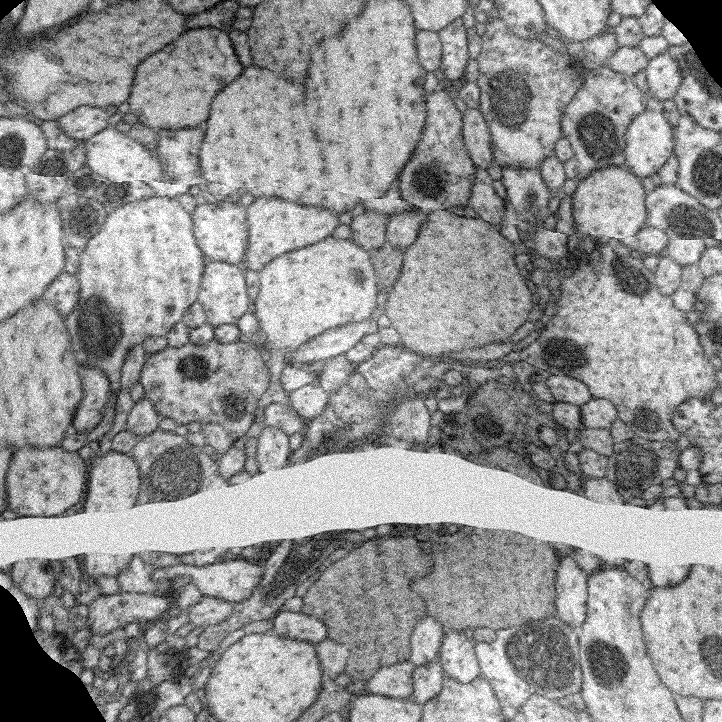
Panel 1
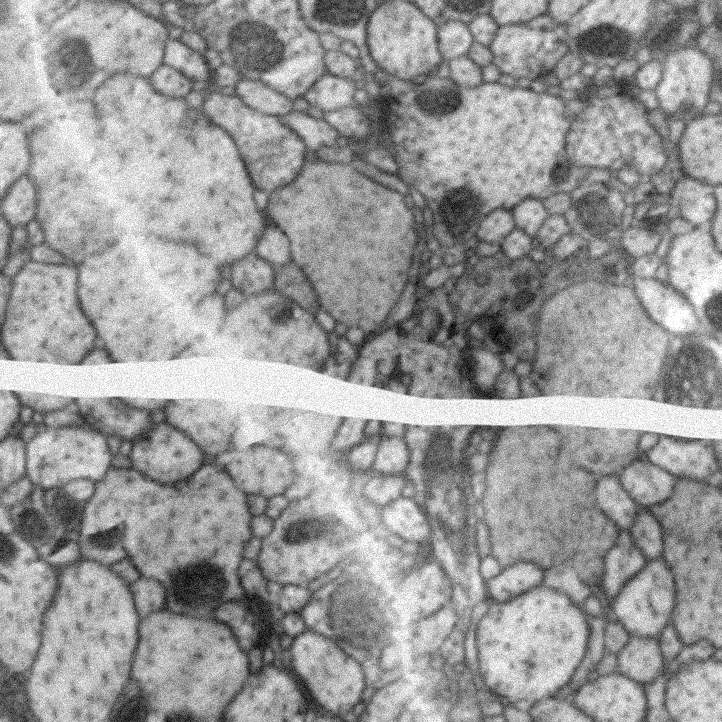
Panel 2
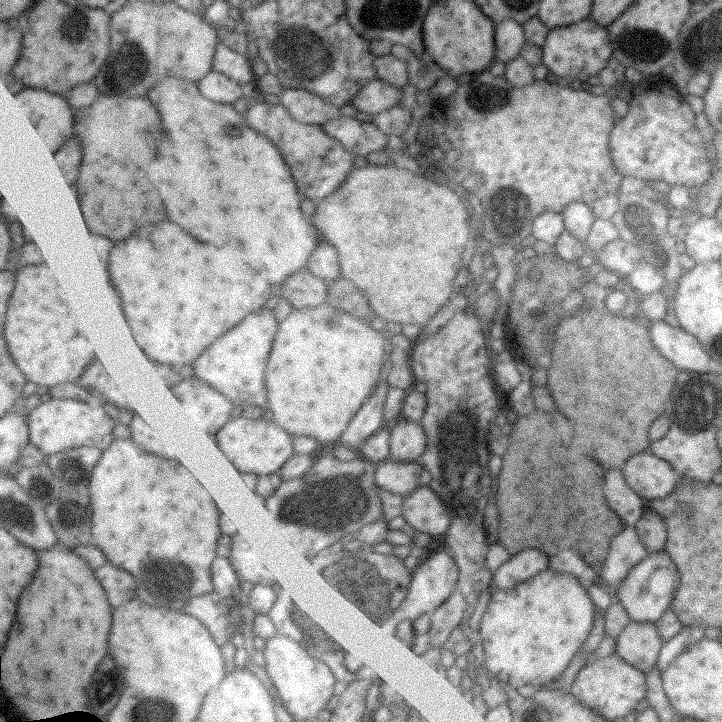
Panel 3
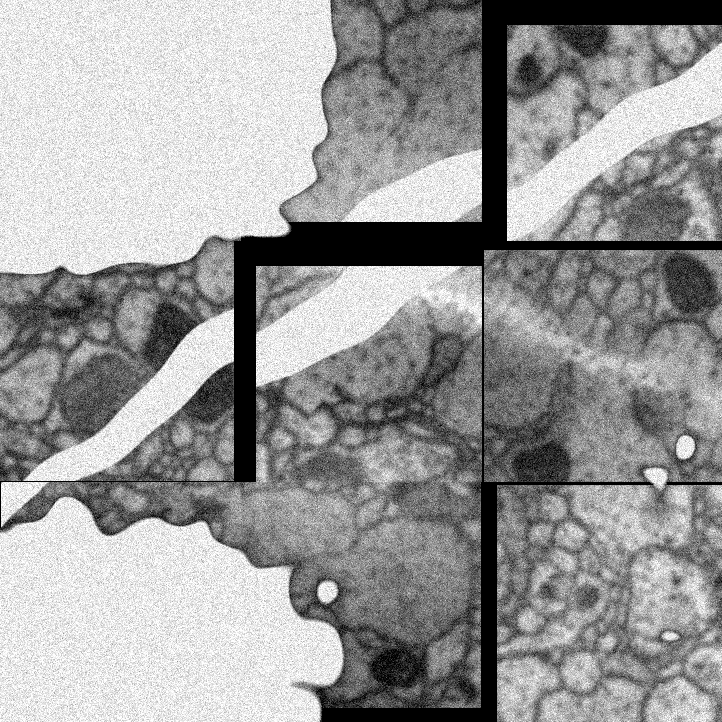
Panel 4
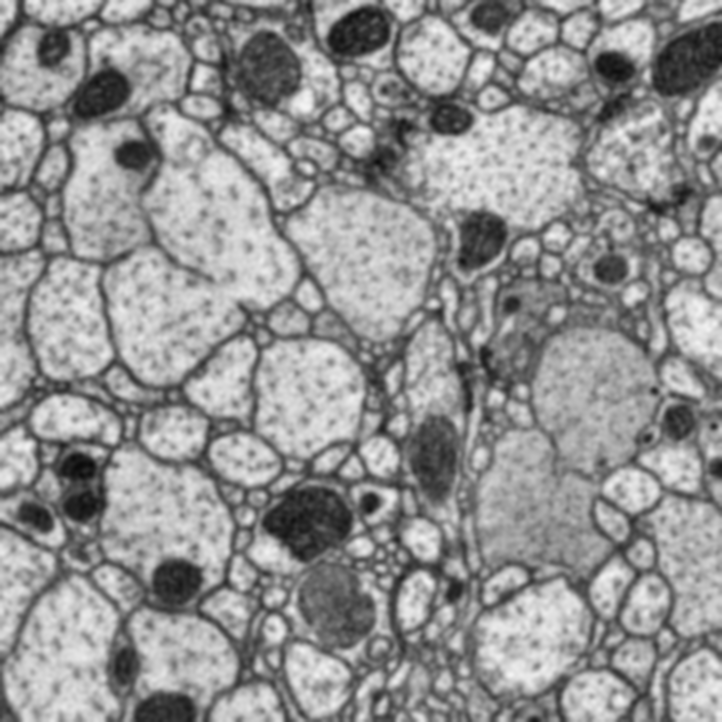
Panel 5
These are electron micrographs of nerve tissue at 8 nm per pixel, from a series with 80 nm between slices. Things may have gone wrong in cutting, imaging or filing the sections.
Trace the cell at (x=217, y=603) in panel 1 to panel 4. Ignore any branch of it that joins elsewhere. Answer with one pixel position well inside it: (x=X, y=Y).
(x=135, y=502)

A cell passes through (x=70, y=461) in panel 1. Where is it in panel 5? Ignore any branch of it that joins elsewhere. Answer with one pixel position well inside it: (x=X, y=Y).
(x=246, y=721)

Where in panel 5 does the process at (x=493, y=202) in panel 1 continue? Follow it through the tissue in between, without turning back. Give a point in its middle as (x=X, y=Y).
(x=327, y=157)

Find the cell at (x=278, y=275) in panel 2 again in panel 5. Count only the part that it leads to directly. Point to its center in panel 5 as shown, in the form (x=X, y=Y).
(x=326, y=324)

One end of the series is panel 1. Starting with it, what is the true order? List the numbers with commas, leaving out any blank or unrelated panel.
1, 2, 3, 4, 5

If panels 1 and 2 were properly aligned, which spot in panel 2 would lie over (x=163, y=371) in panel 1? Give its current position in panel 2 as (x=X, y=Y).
(x=271, y=556)

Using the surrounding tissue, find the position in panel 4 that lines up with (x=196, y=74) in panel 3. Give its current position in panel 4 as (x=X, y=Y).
(x=596, y=102)

